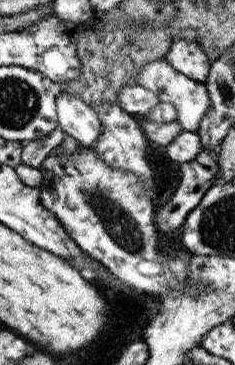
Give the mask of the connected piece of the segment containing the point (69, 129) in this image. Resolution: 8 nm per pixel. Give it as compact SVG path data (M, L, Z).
M60 92L57 98L58 121L63 133L93 146L104 131L96 109L90 107L77 93Z

